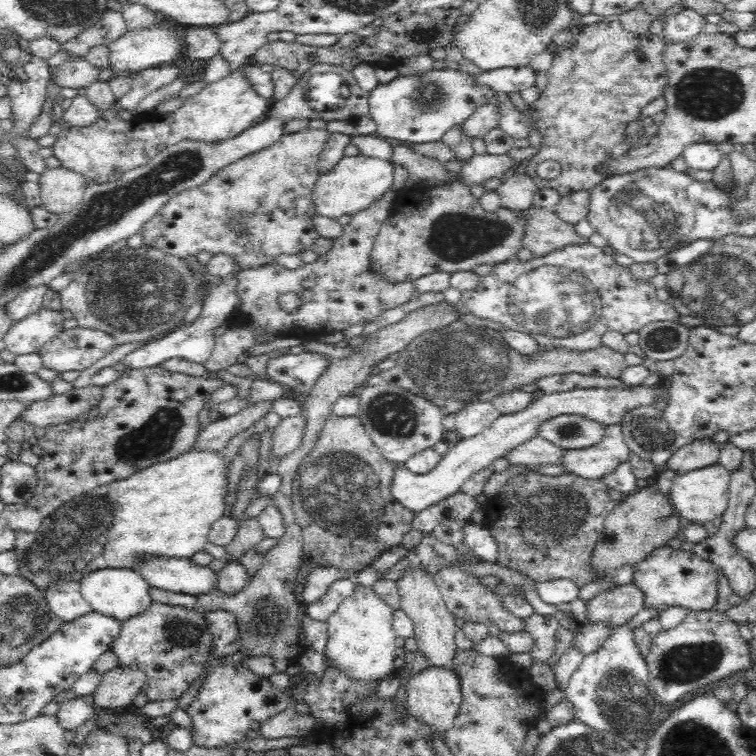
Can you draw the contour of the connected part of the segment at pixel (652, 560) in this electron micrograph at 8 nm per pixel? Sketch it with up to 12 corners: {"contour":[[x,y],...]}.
{"contour":[[668,545],[633,566],[643,606],[712,609],[715,566]]}

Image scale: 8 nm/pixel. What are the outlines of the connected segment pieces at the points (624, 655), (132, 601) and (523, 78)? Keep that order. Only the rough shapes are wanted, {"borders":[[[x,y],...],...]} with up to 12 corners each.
{"borders":[[[628,625],[571,675],[566,697],[592,729],[646,738],[660,724]],[[94,570],[81,578],[92,611],[120,622],[152,604],[134,570]],[[530,65],[483,72],[479,84],[512,95],[534,87],[539,72]]]}

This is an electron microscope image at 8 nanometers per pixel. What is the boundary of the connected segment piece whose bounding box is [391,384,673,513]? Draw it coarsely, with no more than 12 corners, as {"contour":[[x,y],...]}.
{"contour":[[671,387],[545,394],[463,438],[426,474],[396,465],[391,493],[420,513],[570,414],[621,425]]}

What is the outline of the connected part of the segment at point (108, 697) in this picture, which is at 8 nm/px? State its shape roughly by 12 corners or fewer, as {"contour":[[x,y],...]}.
{"contour":[[140,667],[102,674],[93,706],[122,708],[146,685]]}

